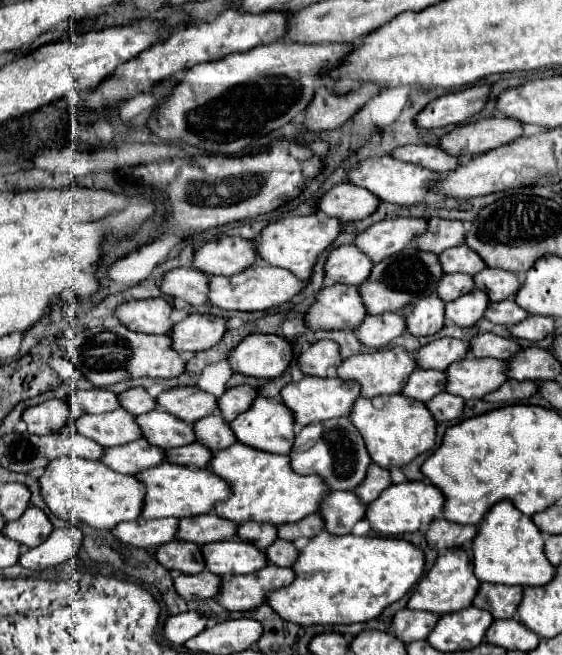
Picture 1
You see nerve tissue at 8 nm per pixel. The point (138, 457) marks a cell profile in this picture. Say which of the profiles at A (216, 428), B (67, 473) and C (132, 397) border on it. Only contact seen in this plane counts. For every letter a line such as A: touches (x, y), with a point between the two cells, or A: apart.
A: apart
B: touches (114, 470)
C: apart

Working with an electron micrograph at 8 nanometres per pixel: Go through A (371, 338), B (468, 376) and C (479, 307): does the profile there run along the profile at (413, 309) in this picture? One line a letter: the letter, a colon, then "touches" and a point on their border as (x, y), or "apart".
A: touches (405, 320)
B: apart
C: touches (443, 313)

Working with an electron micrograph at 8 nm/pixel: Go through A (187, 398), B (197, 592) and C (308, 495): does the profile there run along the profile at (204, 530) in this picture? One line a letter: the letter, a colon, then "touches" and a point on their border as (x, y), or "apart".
A: apart
B: apart
C: touches (225, 518)

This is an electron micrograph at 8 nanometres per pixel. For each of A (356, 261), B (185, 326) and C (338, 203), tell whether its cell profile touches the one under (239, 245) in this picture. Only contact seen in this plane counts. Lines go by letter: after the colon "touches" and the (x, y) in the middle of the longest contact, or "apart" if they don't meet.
A: apart
B: apart
C: apart

